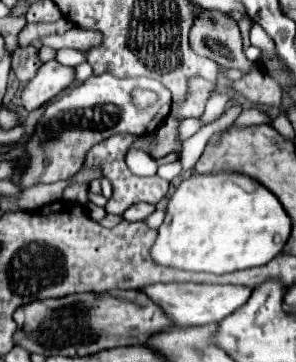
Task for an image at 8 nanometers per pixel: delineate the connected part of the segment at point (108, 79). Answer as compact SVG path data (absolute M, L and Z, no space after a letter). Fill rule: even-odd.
M112 75L90 77L88 81L80 83L64 91L62 95L54 97L46 105L46 113L36 125L32 137L28 137L26 153L28 153L28 169L22 173L18 185L30 187L36 183L56 183L62 179L74 177L86 159L86 153L100 141L116 135L116 133L130 133L130 135L144 135L158 129L164 123L166 115L170 113L170 91L158 85L158 101L148 109L138 109L132 101L132 89L140 87L142 81L136 79L116 79Z

